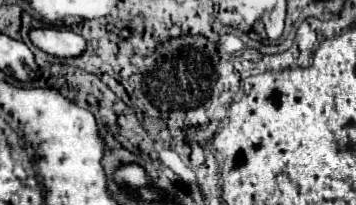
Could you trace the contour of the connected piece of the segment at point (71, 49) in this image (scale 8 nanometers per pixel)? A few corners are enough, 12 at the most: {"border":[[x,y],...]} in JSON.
{"border":[[32,29],[32,43],[54,57],[78,57],[86,41],[70,29]]}

